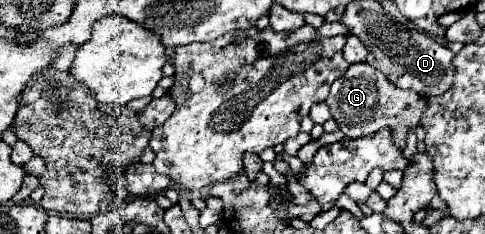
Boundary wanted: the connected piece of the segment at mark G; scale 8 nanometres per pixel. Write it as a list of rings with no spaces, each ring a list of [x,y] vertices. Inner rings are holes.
[[[356,63],[356,65],[350,65],[350,69],[346,71],[344,77],[340,77],[338,81],[332,83],[326,105],[330,107],[330,113],[336,119],[340,131],[348,139],[358,139],[364,135],[372,135],[372,133],[380,131],[382,127],[392,127],[396,143],[400,143],[400,147],[404,147],[408,129],[418,125],[428,103],[416,91],[398,89],[394,83],[388,81],[388,77],[382,71],[374,69],[372,65]]]

